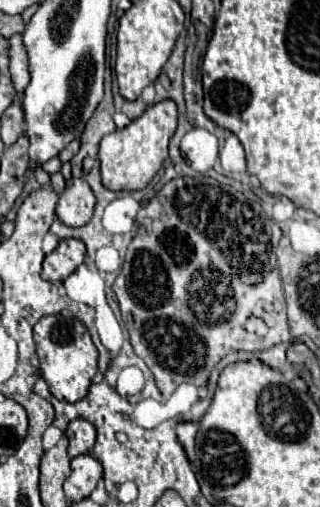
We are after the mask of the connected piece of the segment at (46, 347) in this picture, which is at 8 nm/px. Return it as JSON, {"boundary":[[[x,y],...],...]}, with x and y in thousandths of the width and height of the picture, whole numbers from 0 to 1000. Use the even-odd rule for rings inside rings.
{"boundary":[[[191,619],[134,623],[103,643],[103,667],[122,706],[122,734],[141,746],[159,777],[178,789],[203,789],[203,793],[259,789],[303,734],[303,702],[309,702],[259,635],[247,635],[241,627],[203,627]]]}

